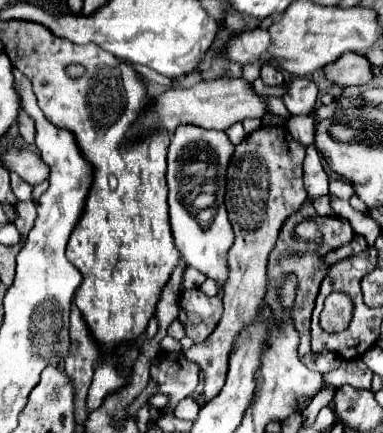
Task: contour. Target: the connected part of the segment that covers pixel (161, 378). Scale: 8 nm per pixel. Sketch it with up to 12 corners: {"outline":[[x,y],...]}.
{"outline":[[158,352],[150,376],[168,408],[198,386],[198,364],[184,352]]}

